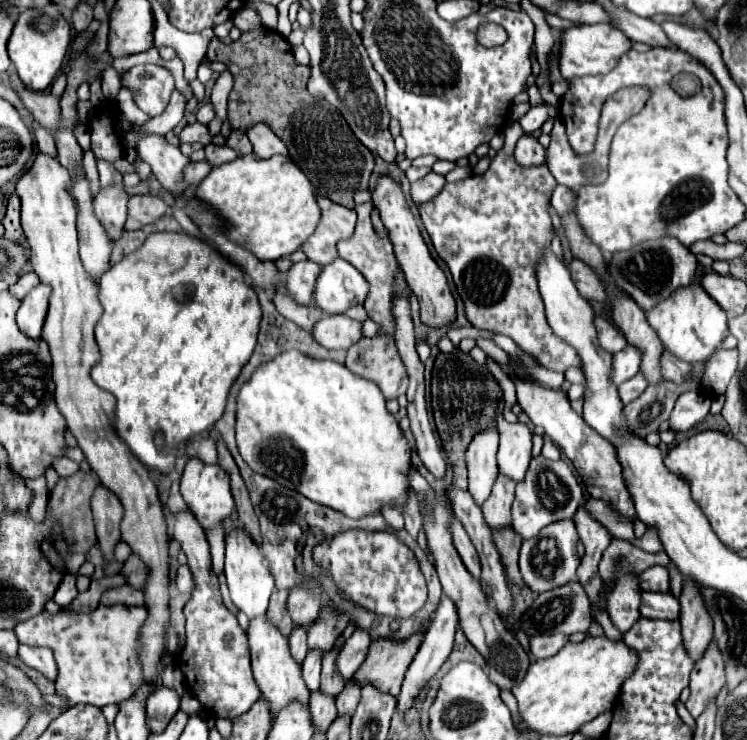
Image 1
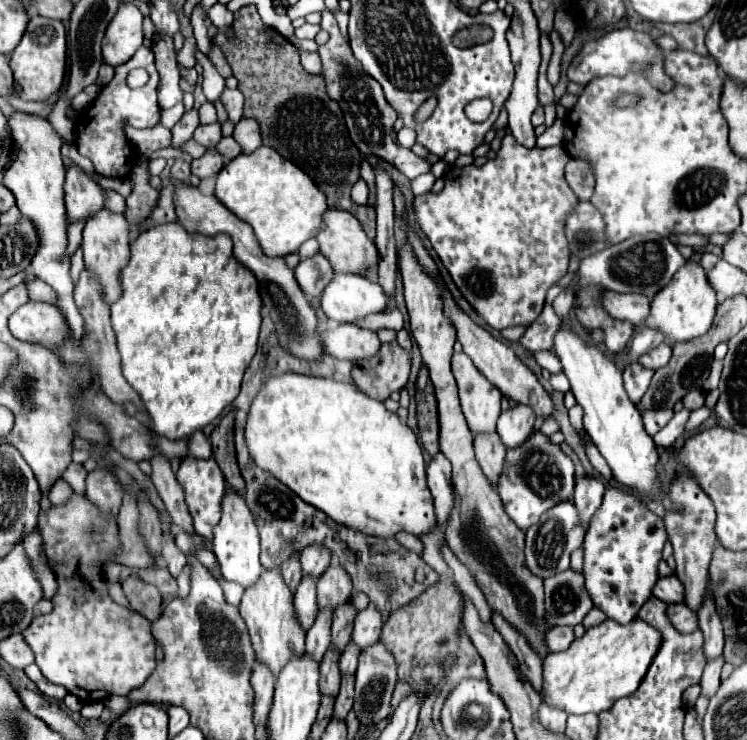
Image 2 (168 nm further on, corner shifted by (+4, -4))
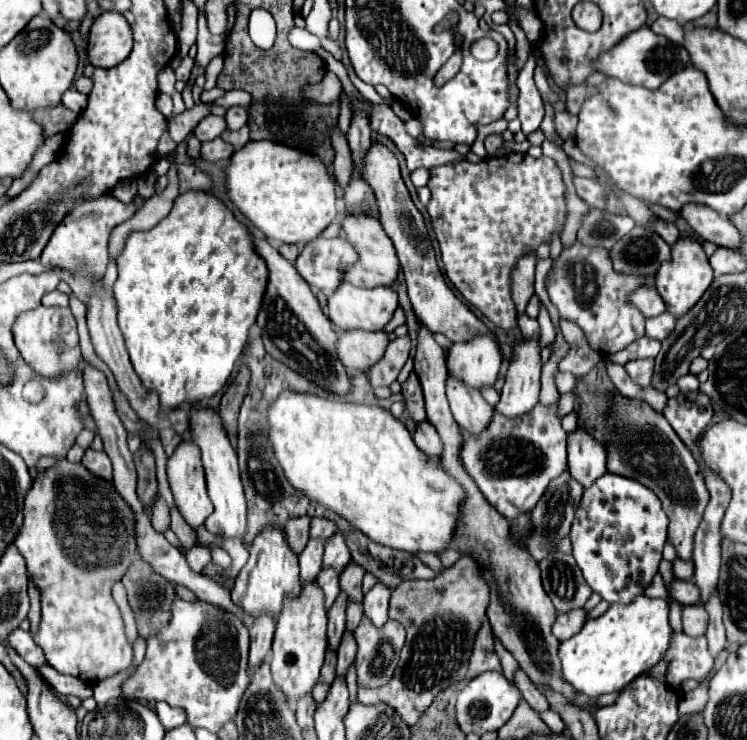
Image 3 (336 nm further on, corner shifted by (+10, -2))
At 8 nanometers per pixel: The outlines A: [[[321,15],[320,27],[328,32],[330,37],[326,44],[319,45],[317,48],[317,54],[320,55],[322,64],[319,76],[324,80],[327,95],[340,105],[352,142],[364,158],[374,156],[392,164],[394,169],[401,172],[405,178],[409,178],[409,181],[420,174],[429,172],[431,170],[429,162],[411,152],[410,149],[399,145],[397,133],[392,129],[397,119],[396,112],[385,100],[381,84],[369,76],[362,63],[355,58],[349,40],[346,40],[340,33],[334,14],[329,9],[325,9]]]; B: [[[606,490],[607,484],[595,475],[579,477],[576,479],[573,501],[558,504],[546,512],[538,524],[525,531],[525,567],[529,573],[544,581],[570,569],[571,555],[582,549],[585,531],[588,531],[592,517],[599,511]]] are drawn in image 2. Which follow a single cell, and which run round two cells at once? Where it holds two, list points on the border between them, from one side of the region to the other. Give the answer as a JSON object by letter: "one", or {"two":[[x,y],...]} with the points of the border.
{"A":"one","B":{"two":[[573,501],[576,516],[584,531]]}}

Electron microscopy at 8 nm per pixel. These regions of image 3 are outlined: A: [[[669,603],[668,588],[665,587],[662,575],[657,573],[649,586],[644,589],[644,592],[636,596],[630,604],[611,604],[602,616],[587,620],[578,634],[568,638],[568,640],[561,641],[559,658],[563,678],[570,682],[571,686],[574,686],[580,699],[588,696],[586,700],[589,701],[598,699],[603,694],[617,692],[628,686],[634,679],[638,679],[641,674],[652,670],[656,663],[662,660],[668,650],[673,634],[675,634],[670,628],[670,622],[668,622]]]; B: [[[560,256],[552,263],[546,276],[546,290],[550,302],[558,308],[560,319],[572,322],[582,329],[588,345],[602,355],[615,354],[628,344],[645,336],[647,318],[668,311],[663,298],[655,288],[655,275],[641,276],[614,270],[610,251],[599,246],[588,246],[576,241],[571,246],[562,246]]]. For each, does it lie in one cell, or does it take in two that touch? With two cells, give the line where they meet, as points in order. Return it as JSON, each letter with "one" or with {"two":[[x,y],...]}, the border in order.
{"A":{"two":[[642,593],[647,597],[661,597],[668,601]]},"B":{"two":[[654,287],[638,287],[630,295],[630,301],[647,317]]}}

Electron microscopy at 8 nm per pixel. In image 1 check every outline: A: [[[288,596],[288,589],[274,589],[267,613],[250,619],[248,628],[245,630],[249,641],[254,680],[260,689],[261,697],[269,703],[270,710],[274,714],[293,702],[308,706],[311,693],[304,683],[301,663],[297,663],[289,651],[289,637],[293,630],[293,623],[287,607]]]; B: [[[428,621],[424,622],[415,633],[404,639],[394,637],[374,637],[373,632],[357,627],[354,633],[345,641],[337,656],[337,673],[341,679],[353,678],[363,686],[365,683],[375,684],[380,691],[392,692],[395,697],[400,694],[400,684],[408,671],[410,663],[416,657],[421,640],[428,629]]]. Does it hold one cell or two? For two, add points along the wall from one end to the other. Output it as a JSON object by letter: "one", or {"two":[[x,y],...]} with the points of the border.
{"A":{"two":[[267,613],[268,619],[288,637]]},"B":{"two":[[374,637],[369,643],[365,658],[353,676]]}}

